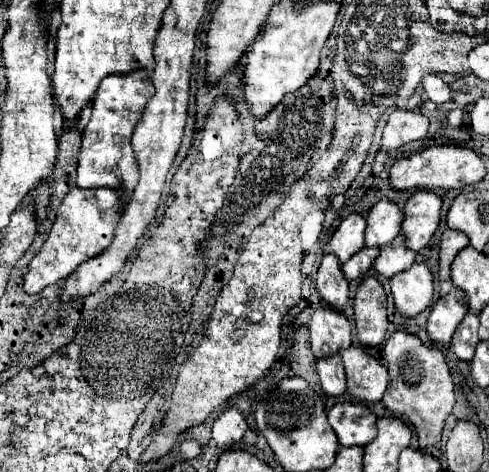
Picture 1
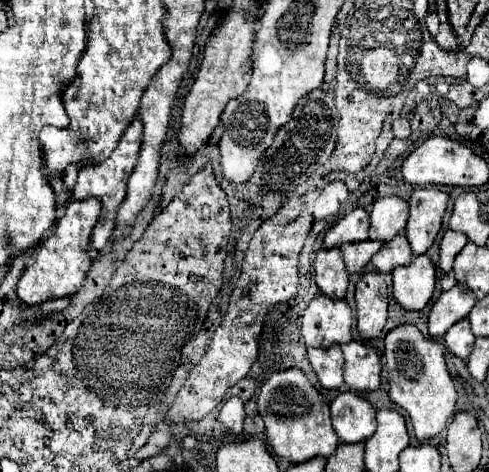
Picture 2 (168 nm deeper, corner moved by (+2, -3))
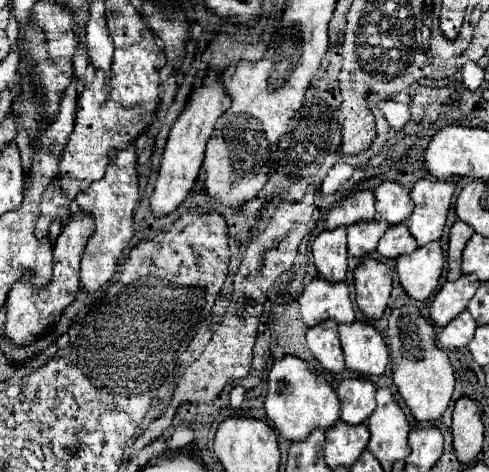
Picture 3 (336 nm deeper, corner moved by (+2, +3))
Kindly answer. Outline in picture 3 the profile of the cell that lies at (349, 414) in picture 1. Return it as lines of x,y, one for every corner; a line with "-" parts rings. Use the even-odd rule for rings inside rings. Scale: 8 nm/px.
366,378
342,380
336,394
338,394
340,406
342,406
340,420
350,426
366,422
376,408
376,400
374,400
376,388

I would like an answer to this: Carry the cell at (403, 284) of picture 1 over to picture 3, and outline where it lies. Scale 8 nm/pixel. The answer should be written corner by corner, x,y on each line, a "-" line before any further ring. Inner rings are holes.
430,242
412,254
396,258
400,286
414,300
426,300
438,286
444,268
440,242

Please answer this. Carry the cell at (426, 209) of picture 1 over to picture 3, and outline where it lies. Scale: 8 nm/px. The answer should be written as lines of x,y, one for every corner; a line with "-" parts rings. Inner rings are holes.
426,178
414,184
410,192
414,200
414,212
408,220
408,228
418,246
424,246
442,236
452,194
454,194
452,182

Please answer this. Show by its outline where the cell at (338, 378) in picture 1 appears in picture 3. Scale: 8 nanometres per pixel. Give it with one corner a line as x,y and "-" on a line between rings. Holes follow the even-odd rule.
326,320
326,324
318,324
318,328
308,328
306,342
310,352
322,364
324,370
332,374
338,374
344,370
338,324
334,324
334,320

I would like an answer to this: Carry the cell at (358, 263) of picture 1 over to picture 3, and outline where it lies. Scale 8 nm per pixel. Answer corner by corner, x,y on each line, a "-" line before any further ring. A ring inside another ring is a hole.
372,220
366,224
352,224
346,232
348,232
348,256
354,258
364,258
370,252
376,250
378,240
382,238
382,234
388,230
388,224
382,224

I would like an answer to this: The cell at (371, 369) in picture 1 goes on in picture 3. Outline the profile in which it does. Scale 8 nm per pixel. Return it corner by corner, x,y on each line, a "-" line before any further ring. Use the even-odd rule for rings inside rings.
366,322
342,324
338,328
340,342
346,358
346,368
360,376
380,376
390,362
388,346
380,332

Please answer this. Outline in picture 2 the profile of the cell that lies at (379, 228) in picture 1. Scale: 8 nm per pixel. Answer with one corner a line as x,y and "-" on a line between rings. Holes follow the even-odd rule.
386,196
386,198
378,198
374,202
374,208
370,212
370,238
372,240
384,240
388,242
390,238
394,238
396,234
402,234
408,222
408,202
398,198
398,196

